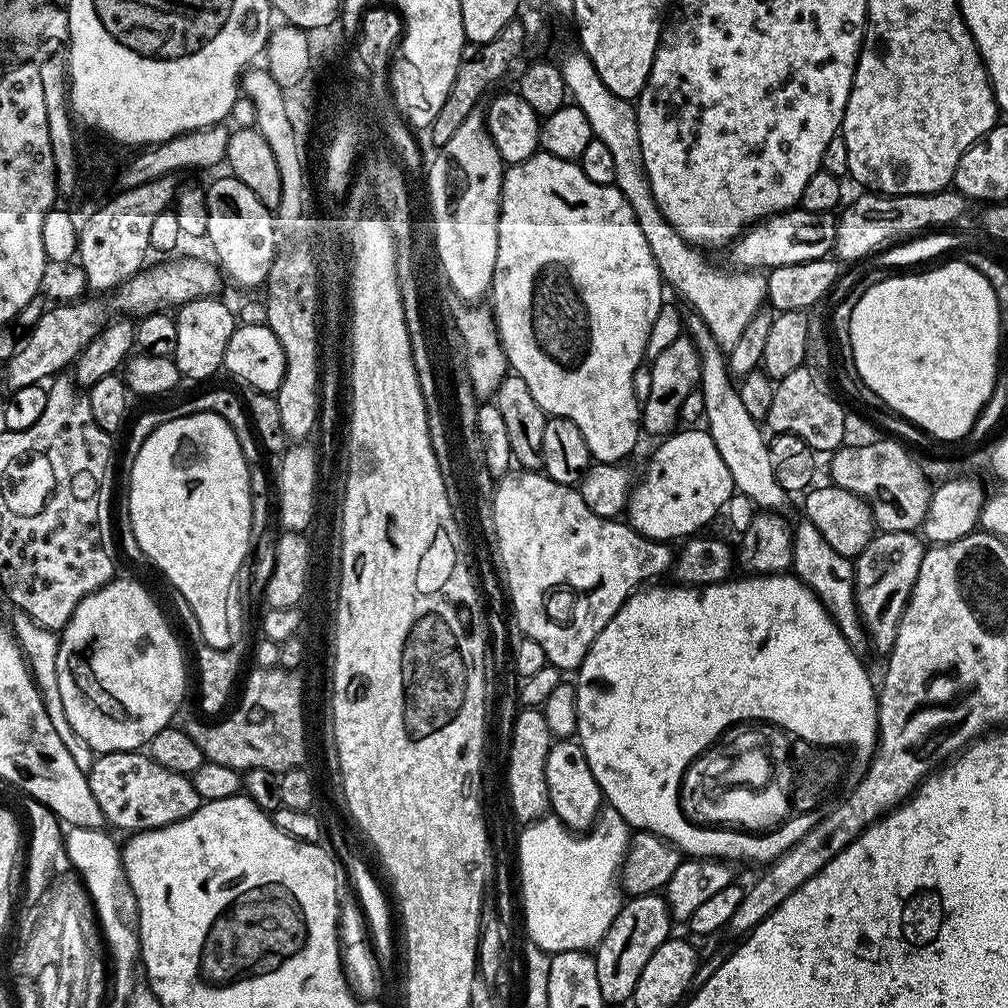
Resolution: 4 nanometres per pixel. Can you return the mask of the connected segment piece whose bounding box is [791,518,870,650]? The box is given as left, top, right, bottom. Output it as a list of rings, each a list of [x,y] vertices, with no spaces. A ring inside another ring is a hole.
[[[800,518],[792,528],[792,566],[791,571],[822,602],[824,609],[832,616],[838,630],[846,638],[846,642],[857,650],[869,647],[868,631],[860,620],[856,609],[856,566],[849,557],[838,554],[822,534],[818,534],[818,526],[811,524],[806,518]]]

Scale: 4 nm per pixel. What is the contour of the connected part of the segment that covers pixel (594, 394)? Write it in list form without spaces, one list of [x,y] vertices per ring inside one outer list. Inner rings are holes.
[[[543,150],[537,151],[536,155],[531,156],[526,162],[505,167],[500,191],[498,258],[490,289],[490,307],[500,331],[500,341],[508,355],[511,371],[520,376],[522,382],[526,382],[526,386],[530,386],[534,402],[538,402],[538,406],[542,406],[542,410],[549,417],[561,416],[574,422],[574,426],[582,430],[582,438],[586,438],[586,446],[593,461],[601,464],[619,464],[635,450],[636,443],[639,442],[640,436],[642,437],[642,404],[638,399],[638,392],[636,396],[636,371],[639,370],[640,363],[645,363],[651,326],[658,317],[660,308],[666,303],[664,292],[666,293],[666,285],[660,279],[660,271],[654,262],[654,254],[650,254],[650,246],[642,234],[642,226],[638,226],[630,202],[626,202],[626,198],[617,188],[611,184],[590,182],[590,178],[586,178],[586,174],[580,169],[579,163],[554,158]]]

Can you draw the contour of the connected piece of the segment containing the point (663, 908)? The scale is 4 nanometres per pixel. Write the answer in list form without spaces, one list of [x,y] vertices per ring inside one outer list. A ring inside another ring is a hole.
[[[651,892],[625,899],[620,905],[610,930],[600,939],[594,949],[594,959],[598,970],[598,990],[602,990],[605,1005],[625,1004],[631,1001],[634,986],[638,986],[638,974],[642,974],[646,962],[654,955],[654,950],[662,946],[673,935],[674,919],[663,895]]]

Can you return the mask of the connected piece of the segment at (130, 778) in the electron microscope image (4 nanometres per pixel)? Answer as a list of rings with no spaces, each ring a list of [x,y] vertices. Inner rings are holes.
[[[140,750],[97,755],[86,775],[105,821],[121,828],[124,834],[173,824],[194,814],[194,810],[198,810],[202,803],[189,777],[166,770],[166,766],[154,762],[151,756]]]

